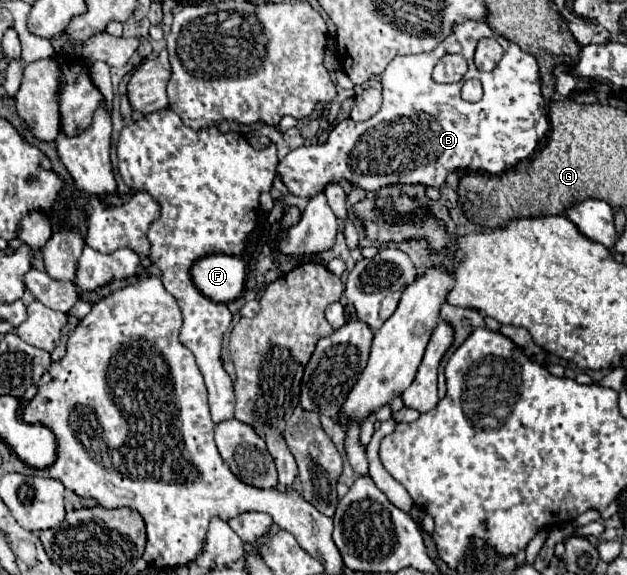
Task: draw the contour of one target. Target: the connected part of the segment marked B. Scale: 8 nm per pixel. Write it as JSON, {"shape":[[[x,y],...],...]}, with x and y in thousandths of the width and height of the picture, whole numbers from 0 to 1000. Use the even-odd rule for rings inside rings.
{"shape":[[[746,37],[727,50],[715,71],[702,75],[692,89],[673,96],[641,96],[632,99],[619,120],[609,127],[609,186],[606,193],[581,214],[565,214],[558,207],[542,210],[523,245],[517,252],[491,252],[463,263],[440,290],[440,308],[456,322],[456,329],[475,343],[501,343],[523,318],[539,318],[542,311],[555,311],[558,318],[584,329],[603,332],[619,318],[673,318],[683,325],[683,343],[699,346],[699,325],[711,318],[711,304],[718,297],[746,294],[766,301],[801,301],[820,290],[826,280],[836,280],[852,270],[852,263],[864,252],[874,231],[874,203],[868,193],[868,172],[861,162],[861,134],[858,110],[845,92],[836,92],[823,75],[791,61],[775,40]],[[769,64],[794,68],[804,82],[804,96],[788,123],[766,127],[756,113],[756,85]],[[711,92],[734,92],[746,106],[743,137],[762,134],[772,148],[772,169],[762,179],[746,179],[734,169],[737,141],[730,144],[695,144],[689,137],[689,120],[702,99]]]}

